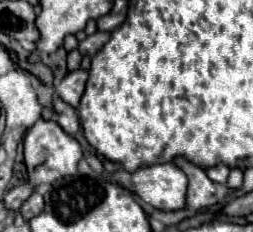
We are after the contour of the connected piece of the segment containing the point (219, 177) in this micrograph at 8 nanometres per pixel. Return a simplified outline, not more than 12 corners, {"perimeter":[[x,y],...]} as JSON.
{"perimeter":[[223,164],[209,168],[206,174],[212,181],[225,183],[229,168]]}

